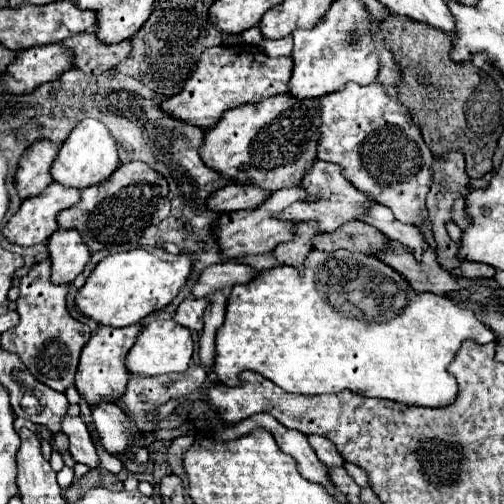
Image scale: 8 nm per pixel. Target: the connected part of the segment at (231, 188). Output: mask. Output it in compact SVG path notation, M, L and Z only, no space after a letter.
M227 184L225 188L217 190L207 198L207 210L227 214L227 212L237 212L237 210L251 210L259 206L271 192L261 190L259 186L253 184Z

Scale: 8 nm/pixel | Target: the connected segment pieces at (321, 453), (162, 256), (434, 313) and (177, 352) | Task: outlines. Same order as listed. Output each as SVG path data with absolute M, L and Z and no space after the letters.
M309 436L309 444L315 450L315 454L327 464L327 466L343 466L343 458L337 452L335 444L323 436Z
M137 248L105 256L87 276L75 296L81 314L103 326L125 328L139 324L151 312L163 310L187 282L191 272L191 254L167 254L163 248Z
M311 250L303 274L291 266L275 266L261 270L247 284L233 286L225 322L215 334L215 360L211 370L225 386L239 386L239 374L253 370L285 392L315 396L351 390L361 396L437 408L457 398L457 382L447 374L447 366L467 338L475 338L477 344L487 344L495 340L495 334L469 308L461 308L459 302L429 292L415 294L401 274L375 256L347 250Z
M151 320L151 322L143 322L139 338L127 352L125 368L129 374L135 376L159 376L171 372L185 372L189 368L191 356L193 356L193 338L187 328L179 326L173 320Z

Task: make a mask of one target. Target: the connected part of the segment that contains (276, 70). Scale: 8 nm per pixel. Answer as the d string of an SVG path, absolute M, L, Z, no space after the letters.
M241 44L241 46L215 46L207 48L191 78L187 80L185 88L171 96L169 100L161 102L161 110L177 120L183 120L187 124L193 124L197 128L209 130L213 128L223 112L243 106L243 104L255 104L265 98L285 94L287 92L287 82L293 72L293 62L289 56L285 58L271 58L259 48Z

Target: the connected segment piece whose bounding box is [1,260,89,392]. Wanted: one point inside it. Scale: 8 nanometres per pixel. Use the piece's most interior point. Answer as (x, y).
(48, 341)

